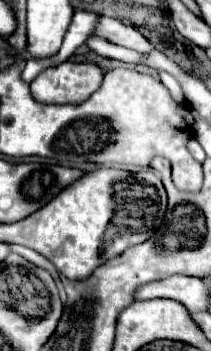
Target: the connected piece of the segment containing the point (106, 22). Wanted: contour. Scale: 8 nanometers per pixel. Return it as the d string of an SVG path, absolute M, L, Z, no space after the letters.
M102 16L96 34L114 42L114 44L122 44L122 46L134 48L138 52L152 52L154 50L154 44L150 40L146 40L146 36L136 26L124 24L116 18Z

